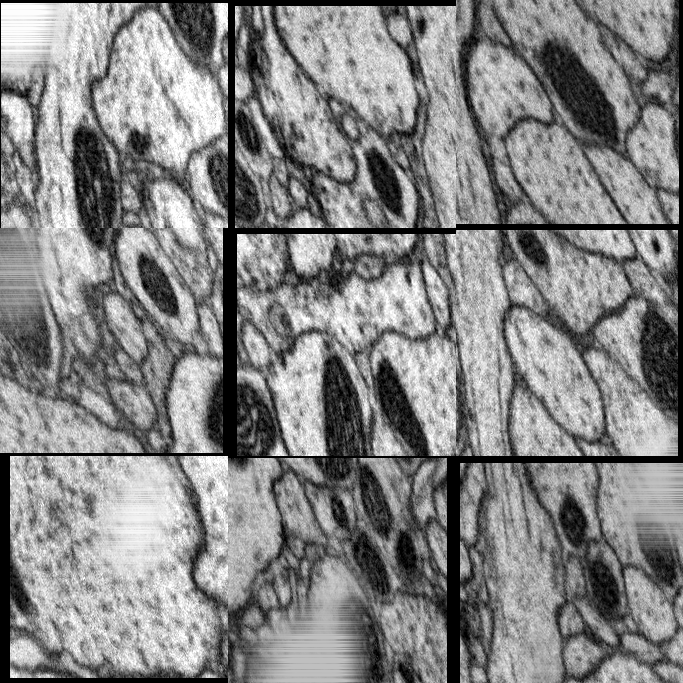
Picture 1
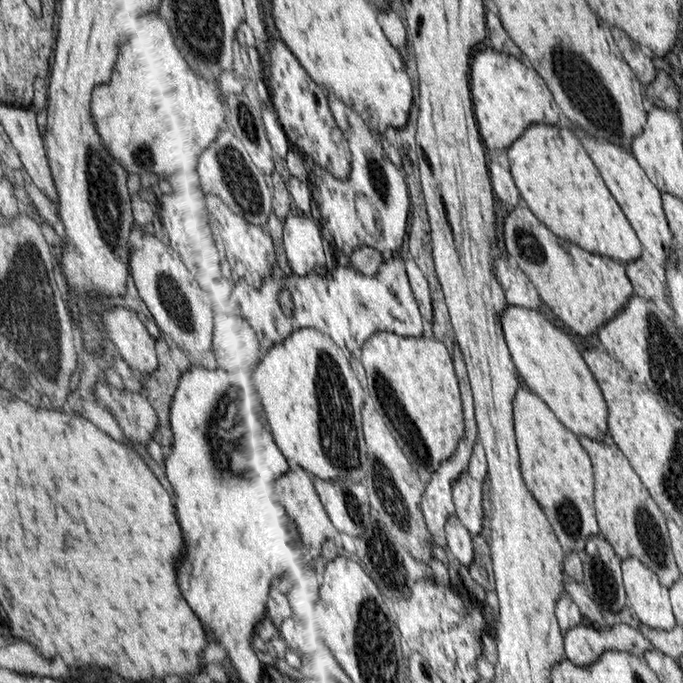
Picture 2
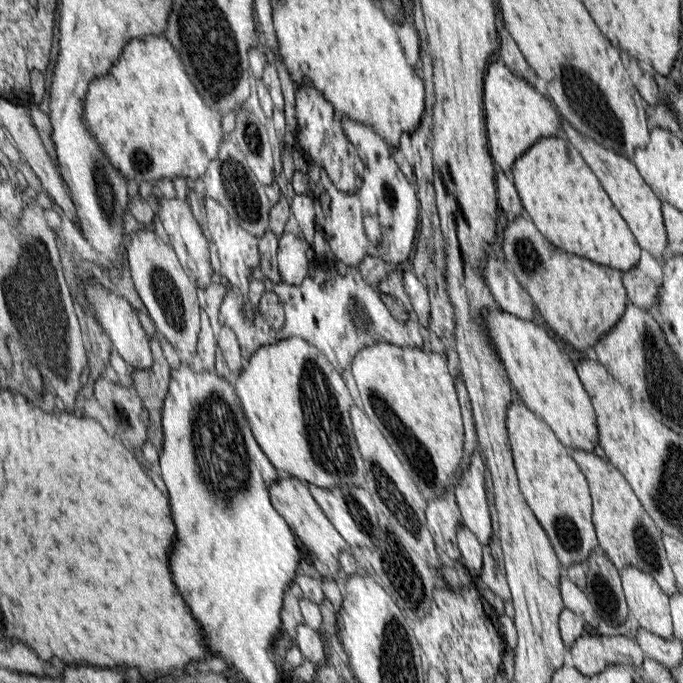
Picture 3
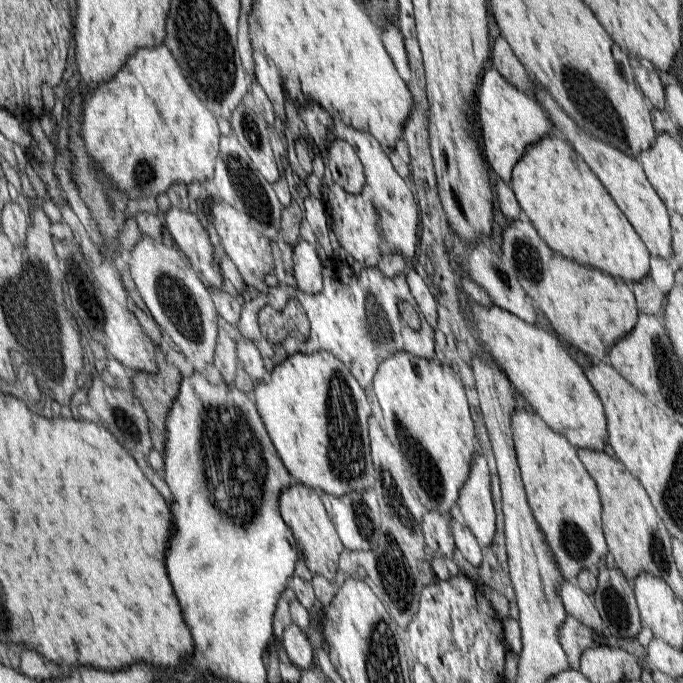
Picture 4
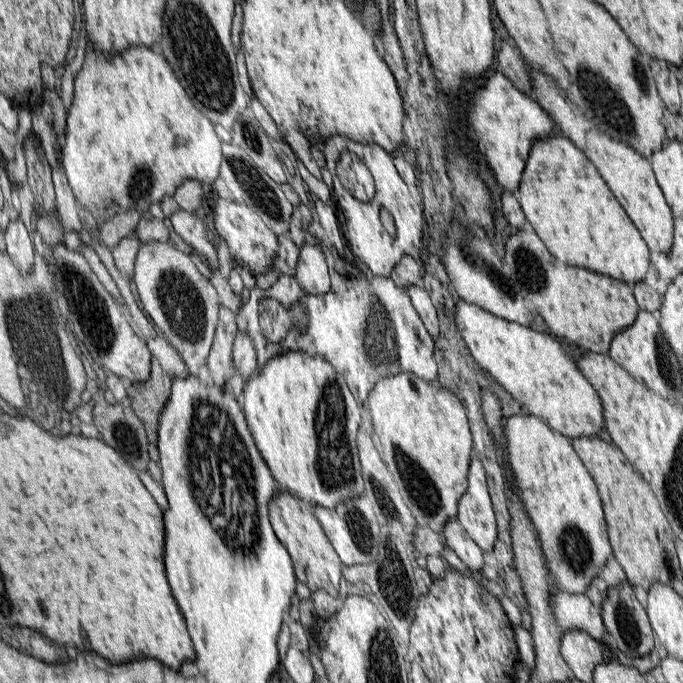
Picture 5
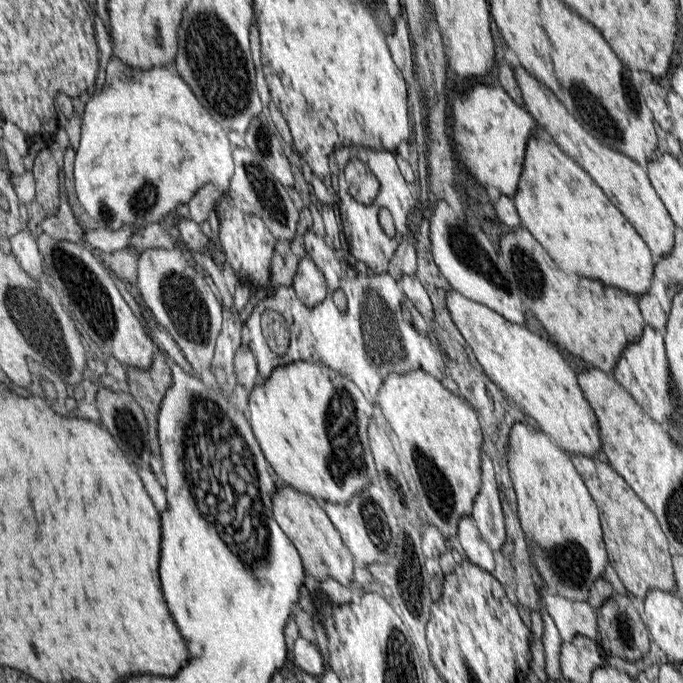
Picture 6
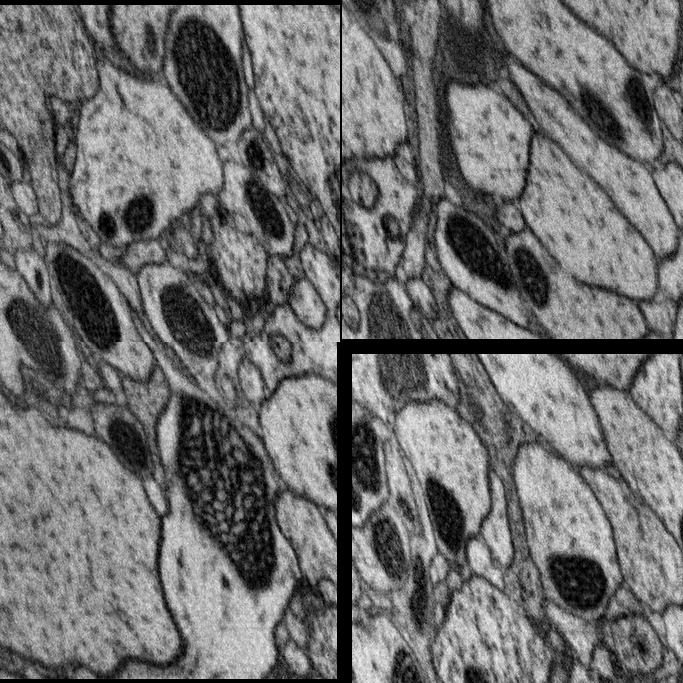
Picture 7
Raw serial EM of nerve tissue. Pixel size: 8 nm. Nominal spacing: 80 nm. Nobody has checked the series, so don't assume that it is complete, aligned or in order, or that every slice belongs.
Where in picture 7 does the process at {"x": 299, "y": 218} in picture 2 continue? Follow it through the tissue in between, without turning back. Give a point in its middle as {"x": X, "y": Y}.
{"x": 307, "y": 302}

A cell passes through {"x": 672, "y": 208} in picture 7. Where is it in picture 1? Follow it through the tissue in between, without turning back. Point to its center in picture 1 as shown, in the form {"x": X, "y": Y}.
{"x": 651, "y": 146}

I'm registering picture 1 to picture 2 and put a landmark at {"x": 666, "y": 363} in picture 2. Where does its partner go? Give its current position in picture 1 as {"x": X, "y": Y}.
{"x": 664, "y": 367}

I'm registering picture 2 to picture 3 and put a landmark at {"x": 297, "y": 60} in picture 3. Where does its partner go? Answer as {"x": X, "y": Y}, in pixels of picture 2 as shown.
{"x": 282, "y": 43}

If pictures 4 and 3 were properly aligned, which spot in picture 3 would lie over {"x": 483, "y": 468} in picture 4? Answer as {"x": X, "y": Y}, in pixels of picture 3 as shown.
{"x": 479, "y": 467}

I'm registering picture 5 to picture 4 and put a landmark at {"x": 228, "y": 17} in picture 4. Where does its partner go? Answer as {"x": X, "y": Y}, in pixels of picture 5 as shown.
{"x": 222, "y": 24}

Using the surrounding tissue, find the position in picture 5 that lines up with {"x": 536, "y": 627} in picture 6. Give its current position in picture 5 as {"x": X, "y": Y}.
{"x": 536, "y": 629}

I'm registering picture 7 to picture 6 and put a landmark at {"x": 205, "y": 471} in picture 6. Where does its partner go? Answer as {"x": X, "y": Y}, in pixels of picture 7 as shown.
{"x": 210, "y": 472}

